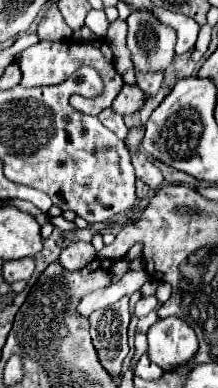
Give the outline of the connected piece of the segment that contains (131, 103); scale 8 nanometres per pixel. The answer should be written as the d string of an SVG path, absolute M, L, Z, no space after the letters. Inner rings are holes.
M125 83L125 85L121 87L121 91L119 91L119 95L115 97L113 111L119 113L119 115L129 115L129 113L141 109L143 103L145 103L145 101L143 101L141 89L139 89L137 85L127 85L127 83Z

